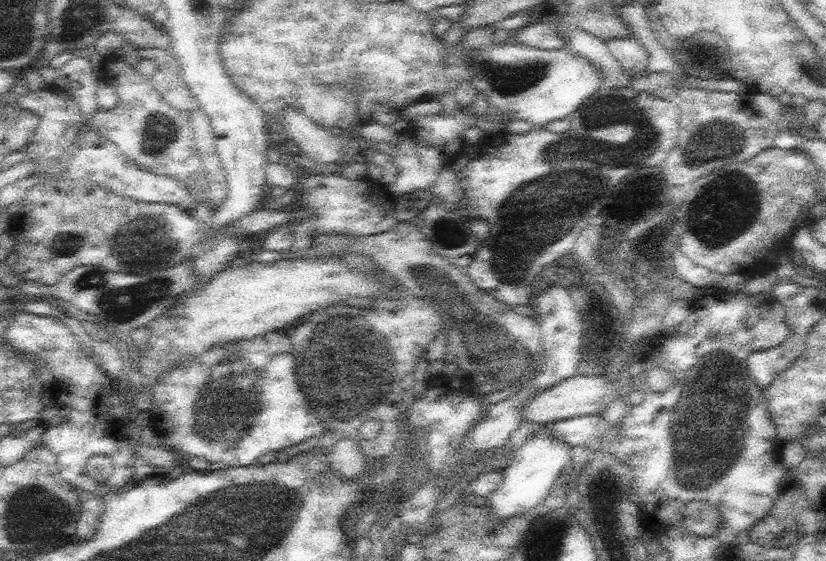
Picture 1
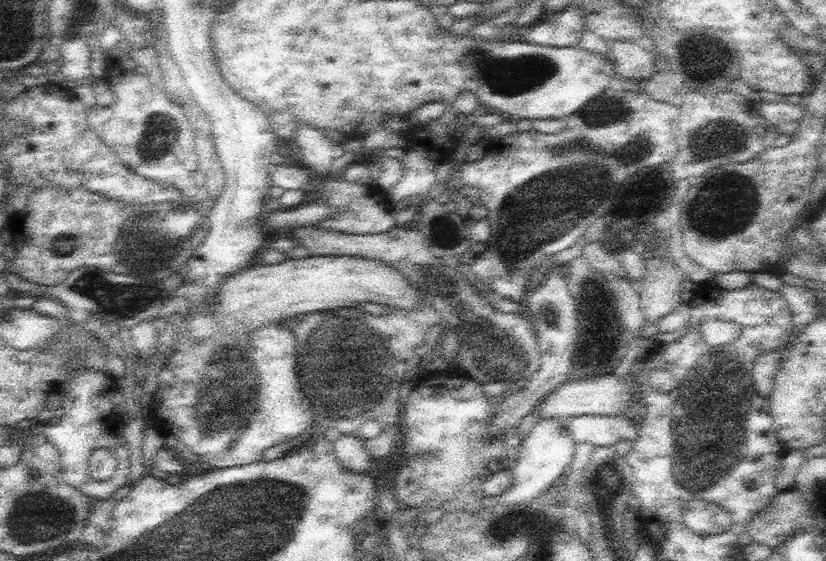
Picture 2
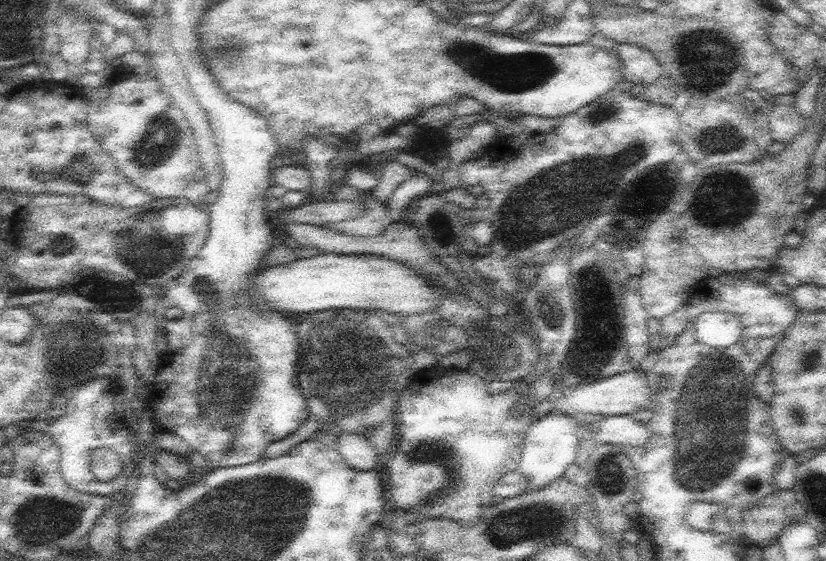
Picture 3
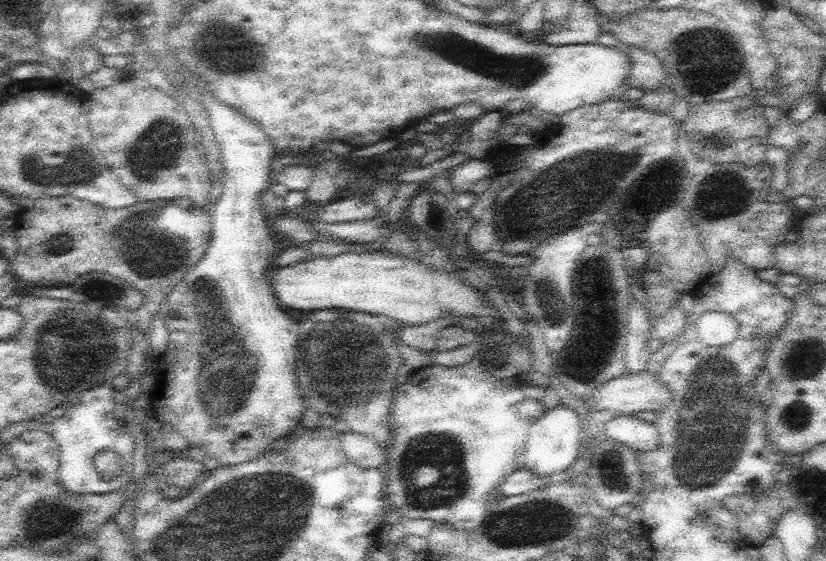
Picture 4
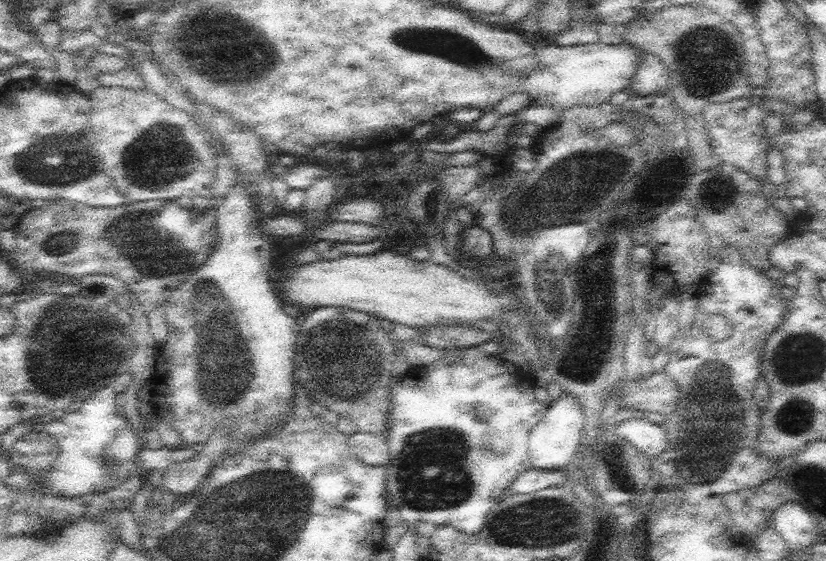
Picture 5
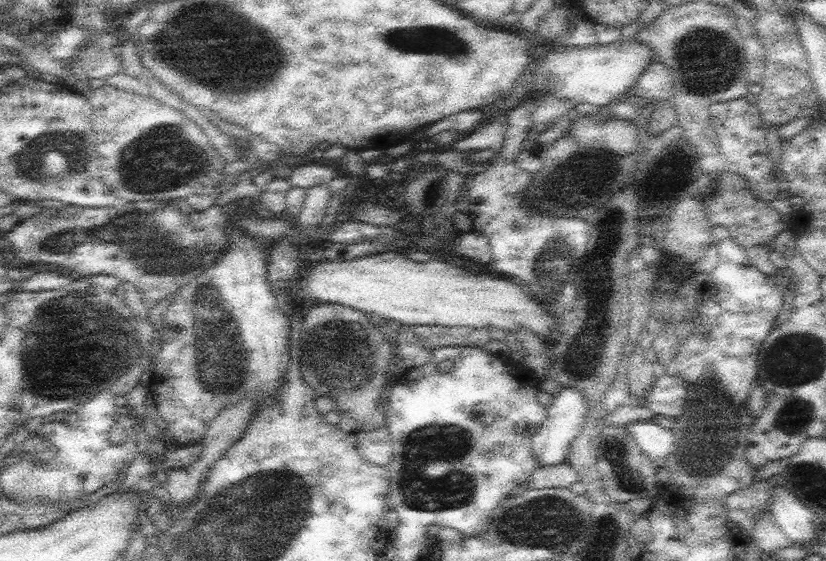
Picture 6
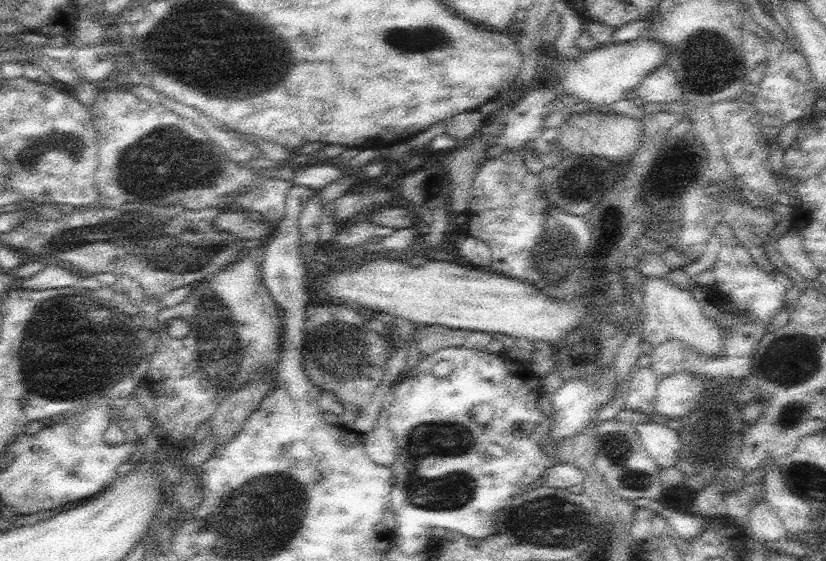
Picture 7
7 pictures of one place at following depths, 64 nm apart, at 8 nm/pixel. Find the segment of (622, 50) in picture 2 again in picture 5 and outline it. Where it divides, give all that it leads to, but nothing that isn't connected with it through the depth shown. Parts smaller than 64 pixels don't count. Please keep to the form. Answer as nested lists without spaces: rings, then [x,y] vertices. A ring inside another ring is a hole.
[[[639,52],[639,54],[641,54],[641,62],[629,84],[629,90],[639,96],[653,96],[665,92],[671,84],[663,62],[653,54],[647,52]]]

